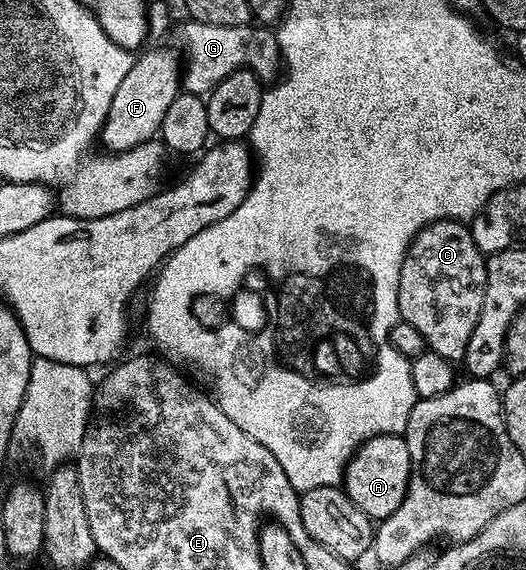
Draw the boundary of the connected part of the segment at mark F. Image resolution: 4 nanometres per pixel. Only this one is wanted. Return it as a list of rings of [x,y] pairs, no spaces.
[[[169,49],[146,51],[136,56],[133,68],[125,73],[100,131],[100,144],[103,143],[106,146],[104,148],[112,154],[131,151],[139,144],[150,142],[160,132],[169,105],[181,93],[180,56],[178,59],[176,53]]]

